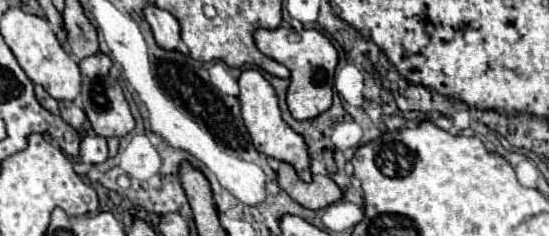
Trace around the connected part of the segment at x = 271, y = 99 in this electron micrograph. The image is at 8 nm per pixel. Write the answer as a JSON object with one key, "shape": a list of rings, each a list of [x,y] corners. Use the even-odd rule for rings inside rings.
{"shape":[[[243,70],[237,82],[239,82],[239,90],[241,90],[239,92],[241,116],[243,116],[247,132],[251,134],[255,150],[263,152],[271,158],[277,158],[281,162],[291,164],[295,168],[295,172],[299,174],[299,178],[303,182],[309,182],[311,170],[309,170],[309,154],[307,154],[305,140],[283,122],[281,112],[279,112],[279,104],[277,104],[277,94],[275,94],[273,86],[263,78],[263,74],[259,70]]]}

